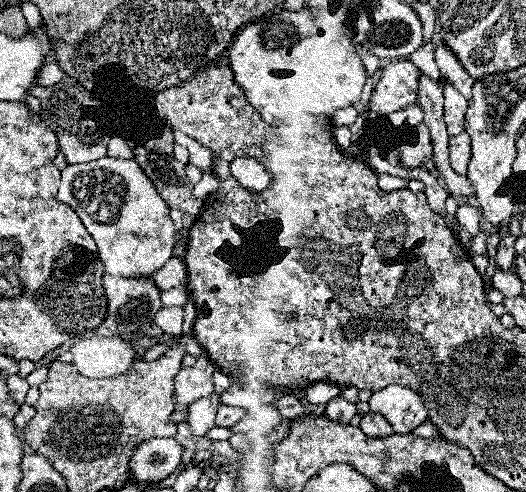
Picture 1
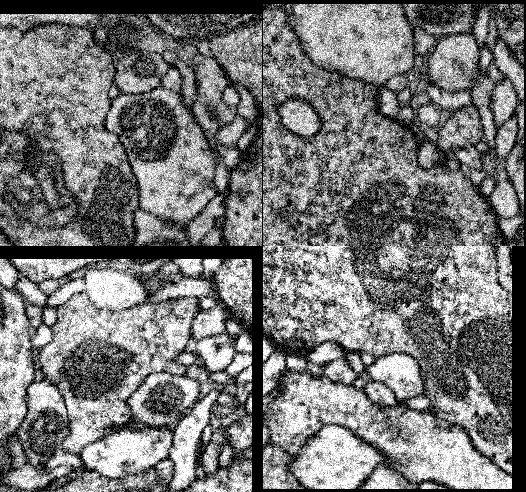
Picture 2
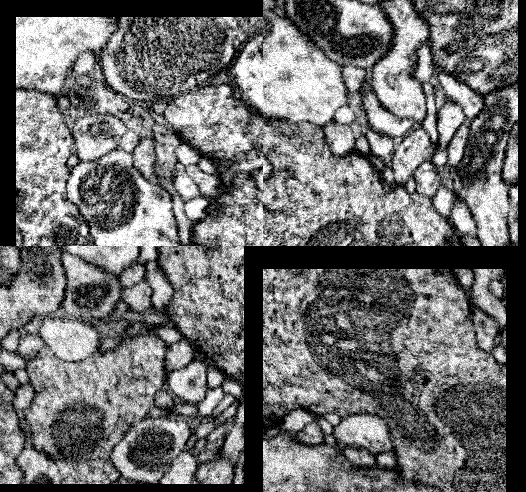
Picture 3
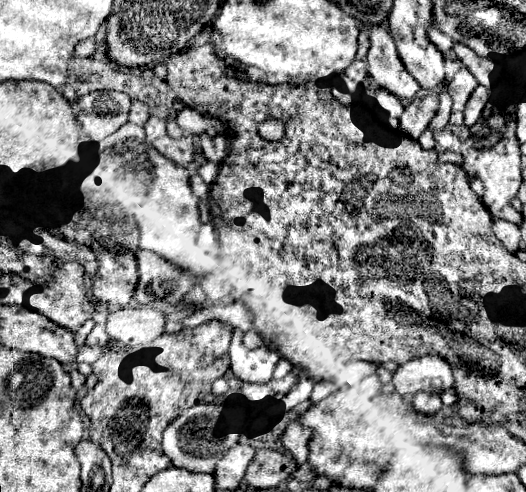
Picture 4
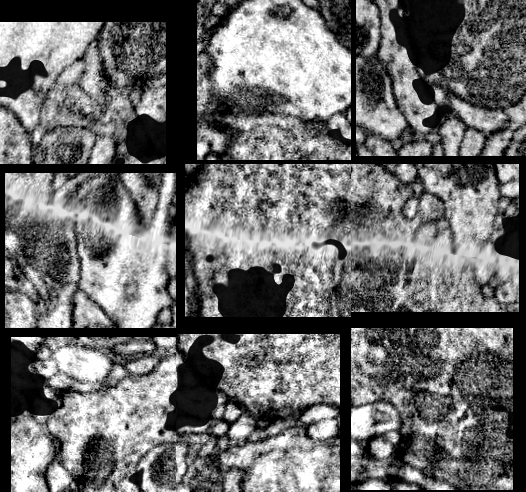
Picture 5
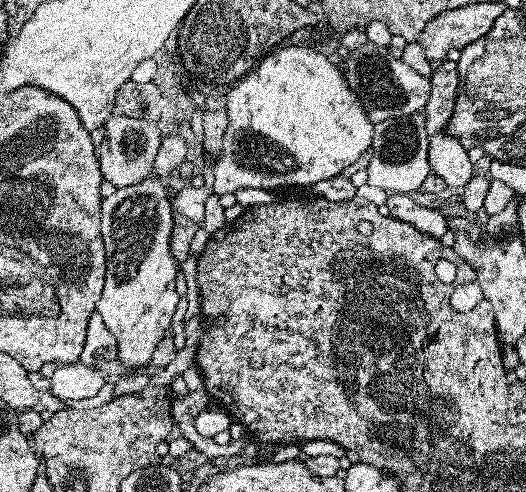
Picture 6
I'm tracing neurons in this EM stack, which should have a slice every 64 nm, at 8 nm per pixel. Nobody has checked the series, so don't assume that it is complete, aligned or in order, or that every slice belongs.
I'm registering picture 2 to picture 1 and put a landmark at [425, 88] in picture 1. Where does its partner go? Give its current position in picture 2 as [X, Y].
[477, 69]

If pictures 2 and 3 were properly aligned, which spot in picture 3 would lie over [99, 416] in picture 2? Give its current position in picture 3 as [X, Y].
[91, 474]

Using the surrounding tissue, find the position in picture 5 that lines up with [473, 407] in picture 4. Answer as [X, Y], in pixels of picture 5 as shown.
[419, 450]

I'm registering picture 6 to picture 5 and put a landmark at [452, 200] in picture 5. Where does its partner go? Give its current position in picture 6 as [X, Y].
[486, 265]

